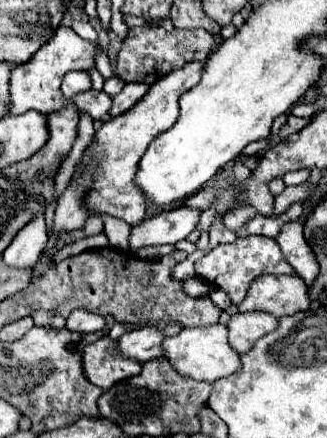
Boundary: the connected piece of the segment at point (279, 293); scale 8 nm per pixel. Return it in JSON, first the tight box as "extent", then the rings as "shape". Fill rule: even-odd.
{"extent":[239,274,311,318],"shape":[[[263,274],[247,292],[247,298],[239,304],[241,312],[263,310],[277,318],[293,316],[307,310],[311,304],[305,282],[295,274]]]}

